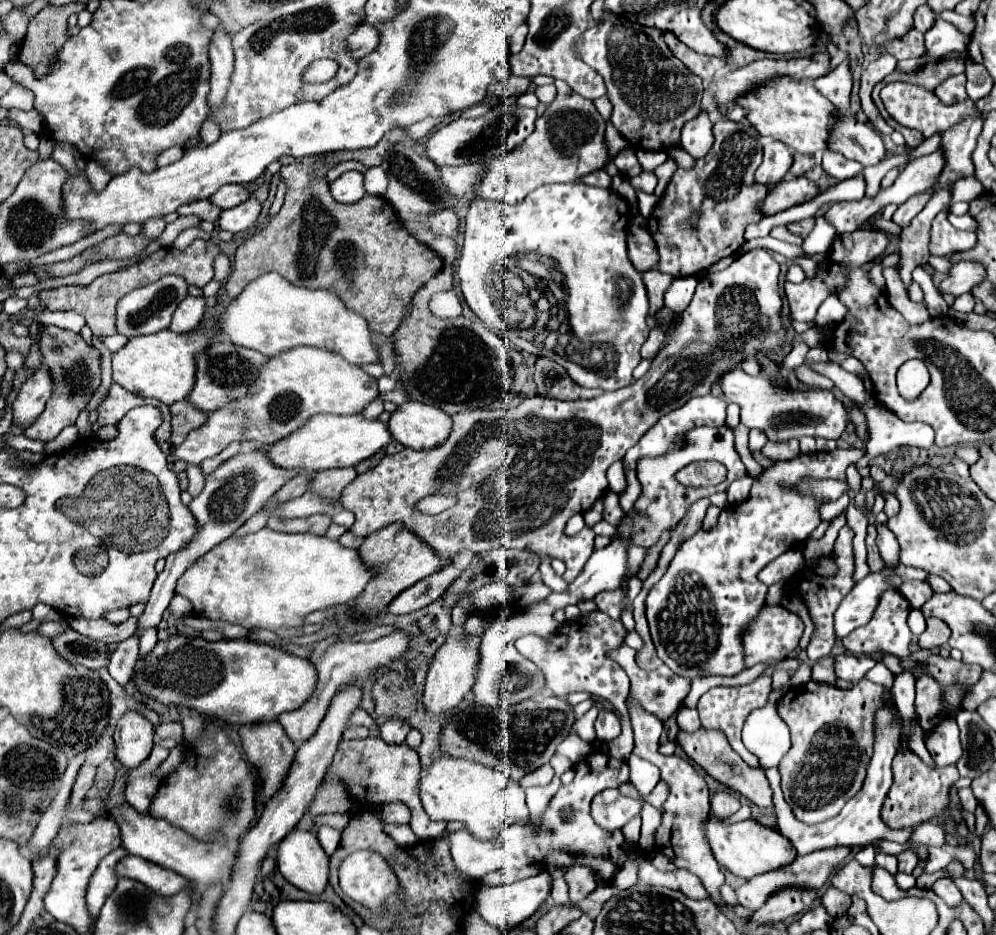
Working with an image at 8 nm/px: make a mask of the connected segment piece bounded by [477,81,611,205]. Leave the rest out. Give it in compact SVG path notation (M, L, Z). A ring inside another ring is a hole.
M555 81L557 97L547 111L535 121L535 131L527 137L519 151L509 151L487 165L487 173L477 187L477 195L491 201L507 201L517 205L531 189L543 183L579 181L583 175L603 169L609 163L605 147L605 121L593 101L573 93L567 83Z

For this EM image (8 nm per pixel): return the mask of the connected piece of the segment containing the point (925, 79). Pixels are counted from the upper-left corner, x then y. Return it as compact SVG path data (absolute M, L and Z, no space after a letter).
M949 57L949 59L943 59L943 61L939 61L939 63L925 65L925 69L923 69L919 75L899 75L899 73L891 73L891 75L887 75L883 81L875 85L875 89L873 89L873 101L875 101L875 105L881 109L879 91L881 91L887 83L893 83L893 81L913 83L913 85L921 85L921 87L933 91L937 85L941 85L943 79L947 79L947 77L951 77L951 75L955 75L955 73L963 73L963 71L965 71L963 59L961 59L961 57Z

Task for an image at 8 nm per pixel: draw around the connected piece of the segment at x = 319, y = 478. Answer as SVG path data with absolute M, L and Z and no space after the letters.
M343 467L343 469L327 469L327 471L319 471L315 473L313 481L311 481L311 491L315 491L317 495L323 497L333 497L339 499L341 491L345 485L349 485L353 479L357 477L353 467Z

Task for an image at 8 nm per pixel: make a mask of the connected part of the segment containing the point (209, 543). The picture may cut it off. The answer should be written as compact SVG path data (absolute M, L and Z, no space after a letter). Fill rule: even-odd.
M251 449L251 451L235 455L233 459L225 461L219 469L215 469L211 475L207 475L205 489L189 503L189 511L193 513L193 517L197 521L197 531L187 547L183 547L181 551L175 551L167 557L167 565L159 573L159 577L153 585L151 597L147 601L147 609L139 617L139 627L157 627L163 611L169 607L169 601L175 593L175 583L183 575L183 571L187 571L187 567L191 563L195 563L199 557L203 557L215 545L219 545L221 541L231 537L249 517L253 517L257 511L261 511L269 503L273 493L277 493L297 473L299 471L295 471L295 469L277 469L275 465L271 465L271 461L263 453Z

